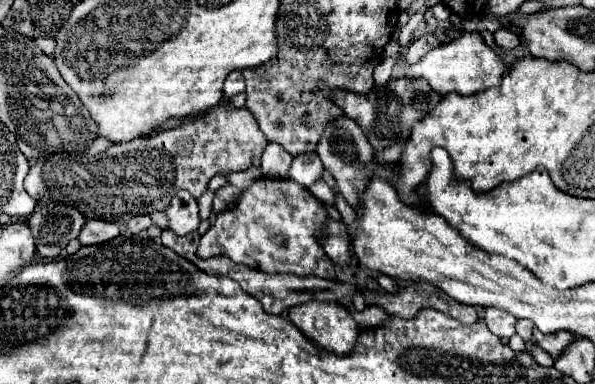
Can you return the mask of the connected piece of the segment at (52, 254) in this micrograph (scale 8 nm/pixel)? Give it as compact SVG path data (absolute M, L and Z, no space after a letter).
M47 202L29 216L27 224L33 232L37 254L41 258L55 260L59 258L61 250L79 236L85 224L85 216L73 206L65 206L61 202Z

